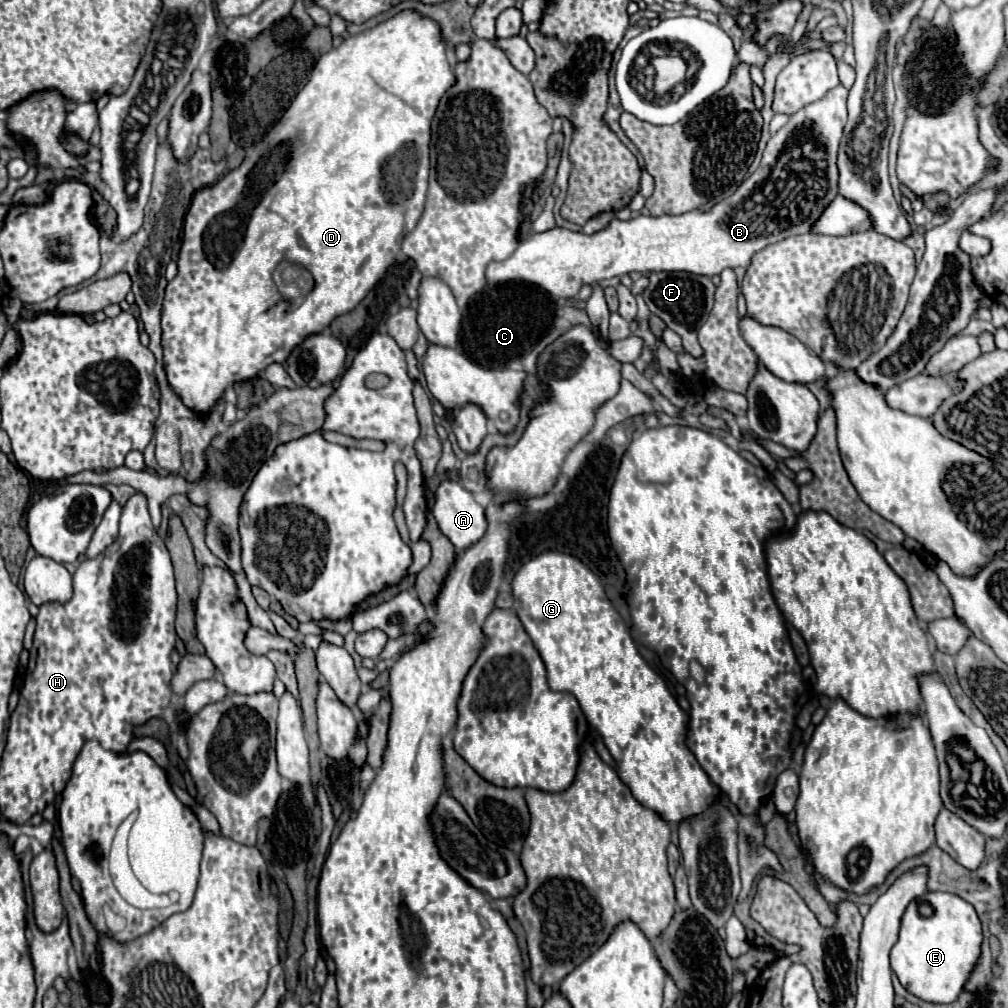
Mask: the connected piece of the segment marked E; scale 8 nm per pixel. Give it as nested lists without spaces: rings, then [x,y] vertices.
[[[925,892],[921,898],[915,898],[905,908],[905,914],[901,918],[901,930],[899,938],[891,950],[891,968],[897,974],[899,982],[915,996],[919,996],[925,1002],[933,1004],[949,1004],[955,1002],[959,992],[963,990],[971,970],[975,968],[975,962],[981,954],[981,924],[977,918],[975,908],[951,892]]]

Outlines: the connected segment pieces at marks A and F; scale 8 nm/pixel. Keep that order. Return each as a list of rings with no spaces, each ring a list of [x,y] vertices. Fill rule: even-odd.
[[[443,480],[437,486],[433,516],[457,552],[473,546],[487,532],[483,506],[455,480]]]
[[[653,272],[649,276],[651,284],[643,292],[643,300],[647,302],[649,310],[659,316],[671,330],[675,330],[683,338],[683,346],[689,354],[695,358],[701,358],[703,350],[697,342],[697,330],[705,322],[705,304],[707,304],[707,316],[713,308],[713,294],[715,286],[709,276],[695,276],[687,272]]]

